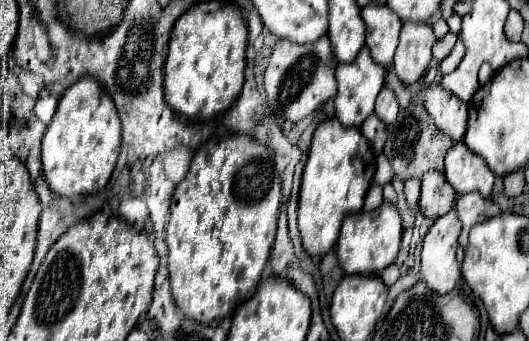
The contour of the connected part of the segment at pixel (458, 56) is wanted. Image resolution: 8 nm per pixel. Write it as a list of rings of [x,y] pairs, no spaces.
[[[457,40],[457,44],[455,44],[455,48],[453,48],[453,52],[445,58],[440,63],[440,70],[443,75],[450,74],[459,66],[459,62],[463,60],[463,56],[465,56],[465,46],[463,46],[463,42],[461,40]]]

